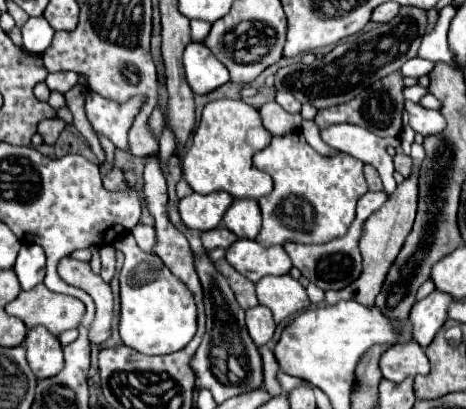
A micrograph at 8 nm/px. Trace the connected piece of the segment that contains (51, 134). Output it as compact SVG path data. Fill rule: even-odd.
M46 119L38 125L38 133L42 135L46 145L54 145L64 127L66 127L66 123L62 119Z

